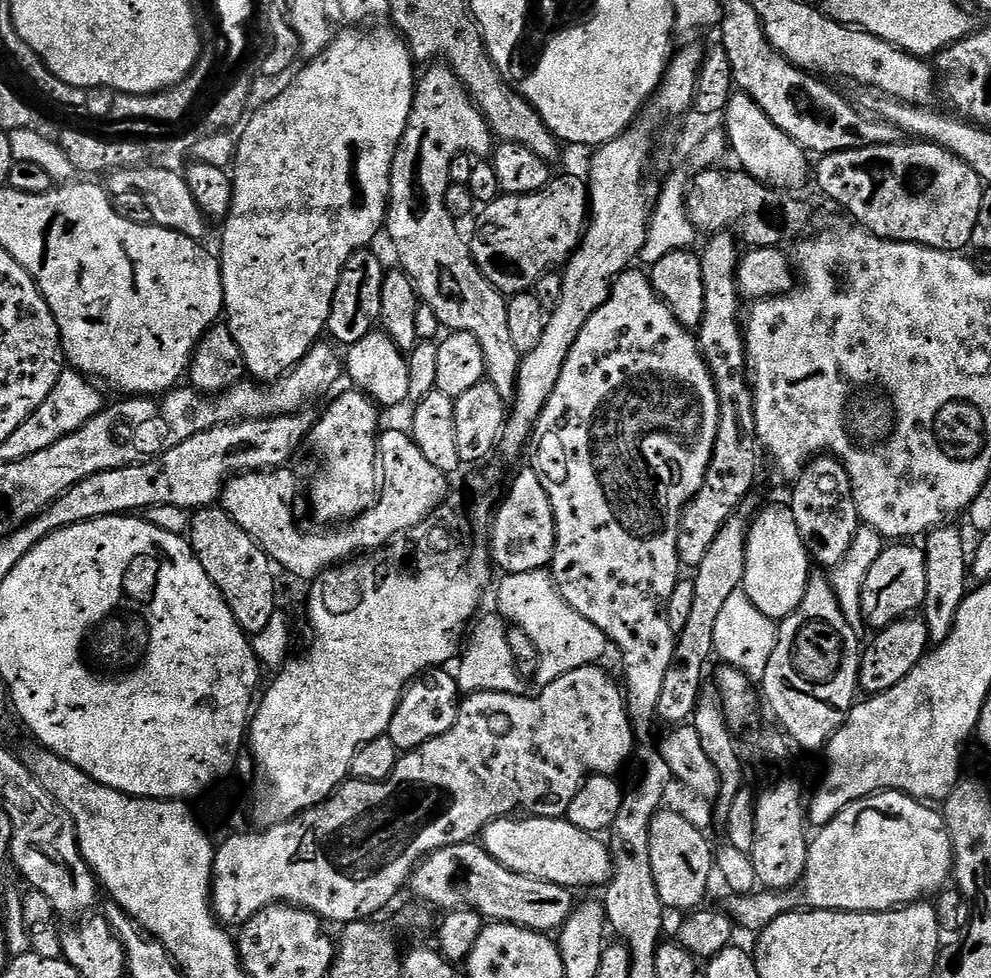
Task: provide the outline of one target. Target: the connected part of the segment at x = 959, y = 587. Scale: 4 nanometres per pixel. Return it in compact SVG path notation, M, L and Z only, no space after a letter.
M941 526L932 529L923 541L925 544L922 544L926 562L926 598L922 605L922 619L928 628L928 639L933 645L946 642L954 626L958 606L962 606L970 591L970 560L966 552L964 556L964 540L960 537L959 530L952 527Z

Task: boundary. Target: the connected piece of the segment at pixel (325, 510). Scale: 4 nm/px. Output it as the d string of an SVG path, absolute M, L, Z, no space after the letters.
M359 390L351 391L342 393L321 416L318 416L306 441L307 447L312 447L313 454L324 460L320 469L313 474L312 489L308 492L309 498L312 499L312 512L324 526L340 526L356 519L376 503L378 495L378 437L382 431L382 412L375 400Z

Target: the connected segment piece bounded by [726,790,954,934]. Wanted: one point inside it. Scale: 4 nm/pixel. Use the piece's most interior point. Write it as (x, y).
(889, 850)

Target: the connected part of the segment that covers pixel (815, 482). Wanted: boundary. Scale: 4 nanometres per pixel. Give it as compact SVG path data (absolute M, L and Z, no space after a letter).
M821 454L808 461L791 488L790 507L794 514L794 522L798 522L798 534L802 534L802 542L809 557L815 563L817 560L821 569L837 568L846 558L854 542L854 534L862 526L854 502L850 474L846 474L843 464L836 457Z

